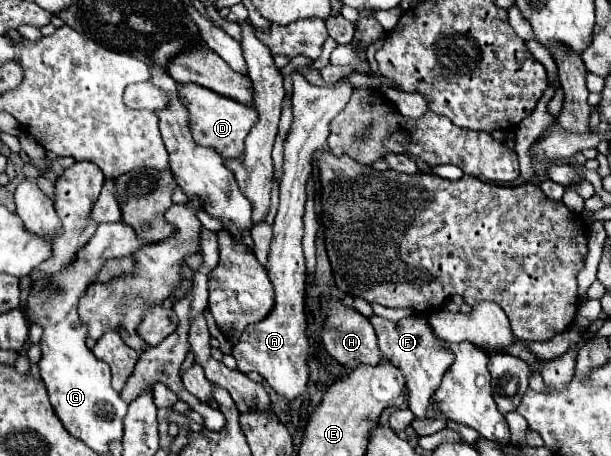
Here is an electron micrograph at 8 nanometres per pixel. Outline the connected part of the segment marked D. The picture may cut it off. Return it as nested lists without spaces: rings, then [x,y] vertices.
[[[194,83],[190,85],[178,85],[178,93],[182,97],[184,107],[188,109],[188,119],[190,119],[190,131],[192,137],[198,145],[202,147],[210,147],[214,151],[218,151],[224,159],[234,159],[242,153],[244,147],[244,139],[250,133],[252,125],[256,123],[258,115],[256,109],[236,103],[234,99],[222,97],[214,91],[208,91],[206,87],[198,87]]]

